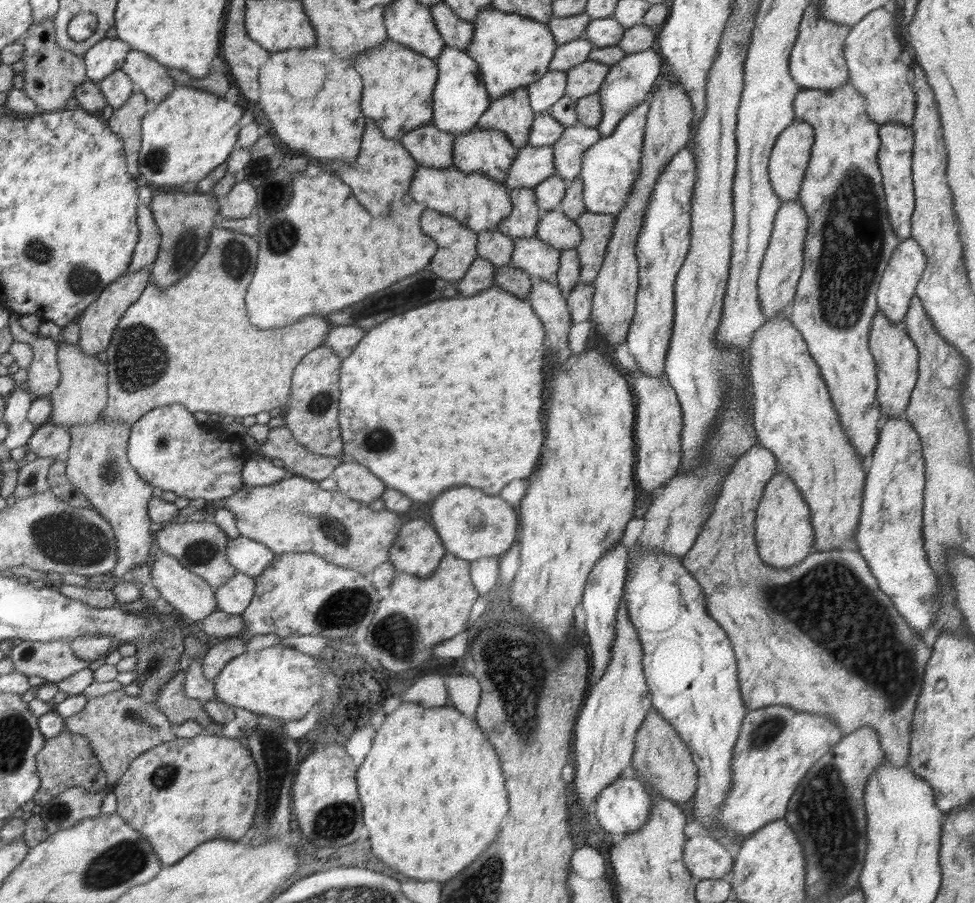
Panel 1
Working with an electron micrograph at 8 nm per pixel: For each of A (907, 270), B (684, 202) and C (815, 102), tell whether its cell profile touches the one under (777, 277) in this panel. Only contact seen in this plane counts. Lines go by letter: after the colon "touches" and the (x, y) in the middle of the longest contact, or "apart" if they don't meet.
A: apart
B: apart
C: touches (802, 247)

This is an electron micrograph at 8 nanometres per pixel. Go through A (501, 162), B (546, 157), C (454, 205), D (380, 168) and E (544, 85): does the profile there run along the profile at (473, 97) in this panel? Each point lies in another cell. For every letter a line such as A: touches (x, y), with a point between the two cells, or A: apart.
A: touches (467, 131)
B: apart
C: apart
D: apart
E: apart

